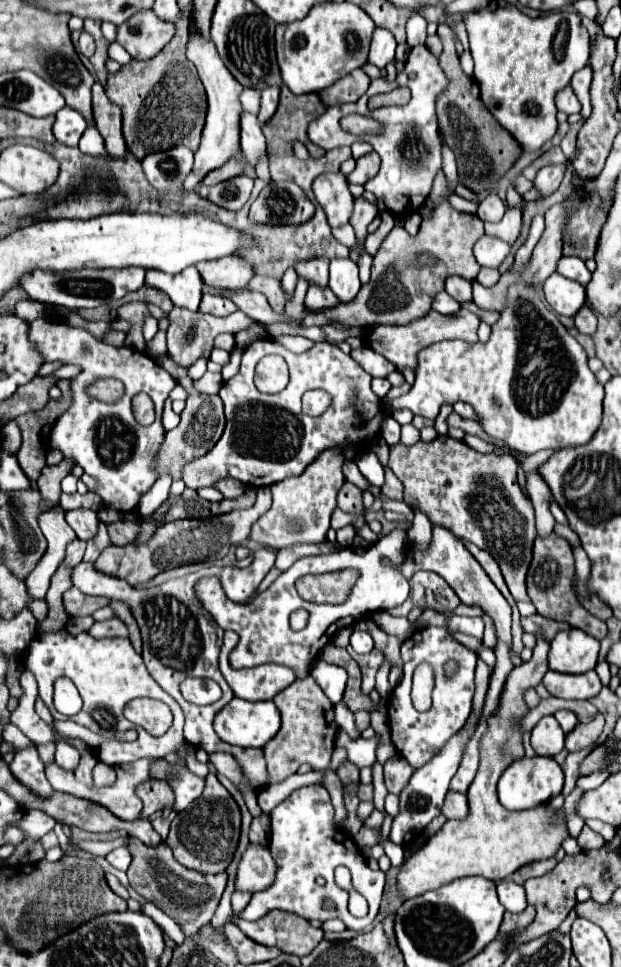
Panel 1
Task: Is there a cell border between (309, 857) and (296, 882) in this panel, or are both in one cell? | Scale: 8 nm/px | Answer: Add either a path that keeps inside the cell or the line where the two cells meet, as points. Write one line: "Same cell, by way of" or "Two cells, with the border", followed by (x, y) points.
Same cell, by way of (298, 867)

